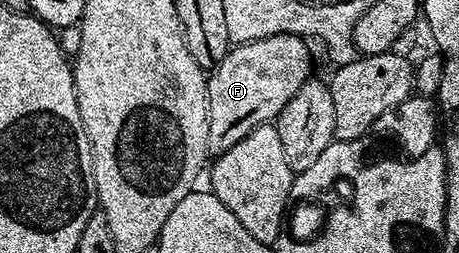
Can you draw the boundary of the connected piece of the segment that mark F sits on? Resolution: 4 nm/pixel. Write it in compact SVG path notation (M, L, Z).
M276 34L275 36L267 36L260 38L254 42L242 42L234 45L227 56L223 56L223 60L218 66L213 67L207 78L207 100L209 101L209 148L214 155L222 154L227 148L234 146L239 140L243 140L243 136L247 136L256 126L263 126L272 123L283 112L283 108L287 108L287 104L291 100L291 96L295 96L295 92L299 92L299 88L303 88L303 84L310 81L313 70L313 58L309 55L310 43L306 39L295 36L294 34Z

